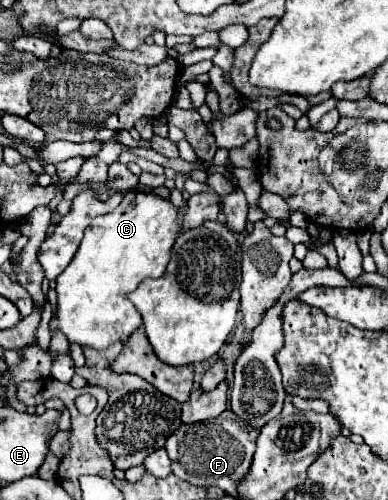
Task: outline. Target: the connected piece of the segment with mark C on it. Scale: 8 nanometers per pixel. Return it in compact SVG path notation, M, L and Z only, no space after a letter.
M142 190L126 192L122 202L112 212L92 220L92 224L84 232L76 256L66 266L66 270L56 278L58 316L52 318L50 330L52 332L60 330L62 334L66 334L70 342L78 342L80 346L86 344L92 348L108 348L118 340L124 342L142 324L142 316L136 310L136 306L128 300L128 294L134 292L142 280L164 274L178 234L180 234L178 208L168 198L162 198L154 192L142 192Z

